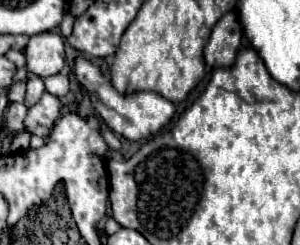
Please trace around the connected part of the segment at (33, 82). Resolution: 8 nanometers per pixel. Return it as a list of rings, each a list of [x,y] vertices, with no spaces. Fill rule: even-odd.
[[[30,77],[28,79],[28,89],[26,89],[26,101],[24,101],[26,107],[36,105],[40,101],[42,93],[44,93],[44,81],[40,77]]]

